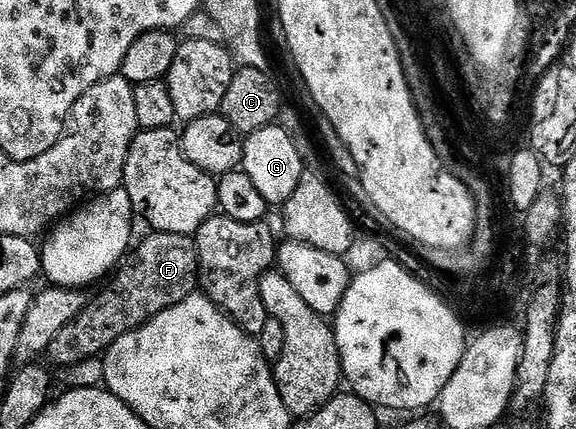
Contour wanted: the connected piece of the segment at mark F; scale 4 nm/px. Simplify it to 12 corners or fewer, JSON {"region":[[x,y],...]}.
{"region":[[152,231],[57,331],[79,364],[200,287],[185,234]]}

